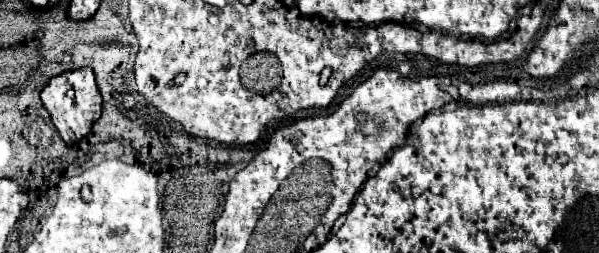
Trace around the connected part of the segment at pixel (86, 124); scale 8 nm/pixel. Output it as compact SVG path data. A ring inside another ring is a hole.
M92 68L68 70L68 72L62 72L62 74L54 76L46 84L46 88L42 90L42 102L44 102L46 110L50 112L52 122L58 128L58 132L60 132L60 136L66 144L74 144L74 142L82 140L90 132L92 124L100 118L100 112L102 112L102 96L98 92ZM70 88L74 90L74 98L70 98L66 94Z

